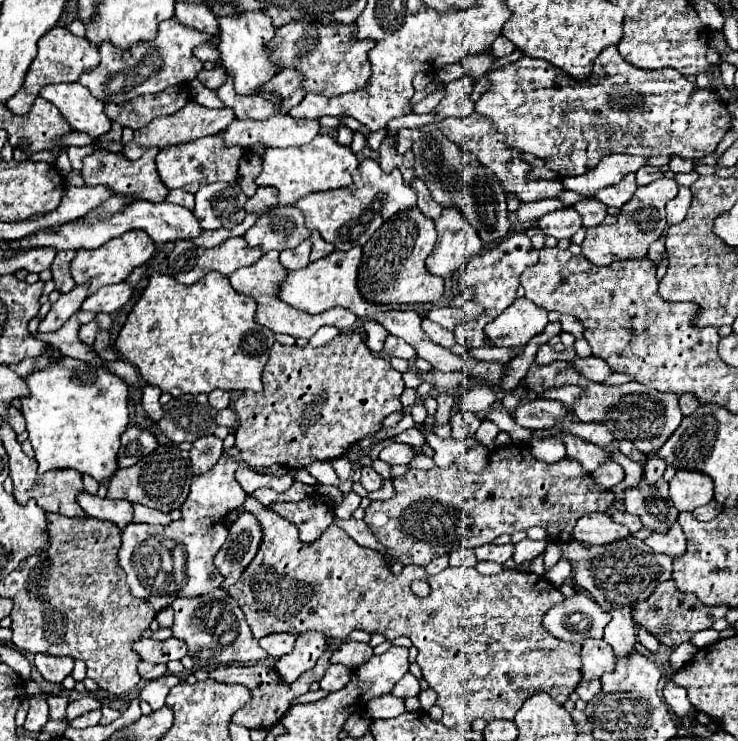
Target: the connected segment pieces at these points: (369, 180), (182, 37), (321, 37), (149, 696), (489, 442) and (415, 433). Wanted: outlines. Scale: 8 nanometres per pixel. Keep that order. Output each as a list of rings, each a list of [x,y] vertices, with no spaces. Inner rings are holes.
[[[367,158],[359,164],[353,174],[353,184],[341,190],[307,194],[297,202],[297,208],[305,214],[305,224],[309,230],[317,230],[325,242],[331,242],[337,250],[349,250],[353,246],[363,246],[381,224],[403,210],[413,210],[417,206],[417,194],[401,178],[399,170],[385,174],[381,166]]]
[[[175,18],[161,22],[157,38],[153,42],[143,42],[143,46],[133,46],[129,54],[119,54],[113,46],[105,44],[99,48],[101,64],[97,70],[87,72],[81,76],[81,84],[89,88],[89,92],[103,100],[103,102],[127,102],[139,94],[147,92],[161,92],[167,86],[181,84],[183,80],[195,80],[197,74],[203,70],[203,62],[193,56],[193,48],[209,40],[207,34],[189,30],[181,26]]]
[[[291,22],[277,30],[273,42],[269,44],[273,62],[283,70],[287,66],[297,68],[305,76],[307,92],[321,92],[329,96],[347,94],[359,88],[365,88],[369,82],[371,66],[367,60],[367,52],[375,46],[375,42],[365,42],[355,38],[355,24],[333,24],[321,26],[313,22]]]
[[[167,674],[167,676],[161,676],[157,680],[151,680],[147,682],[147,686],[141,690],[139,698],[149,702],[149,706],[155,710],[155,708],[161,708],[165,704],[165,698],[169,694],[169,690],[177,684],[179,680],[173,676],[173,674]]]
[[[483,420],[483,424],[481,424],[481,428],[477,430],[475,438],[477,438],[483,446],[487,446],[489,450],[493,450],[493,448],[495,448],[495,436],[497,436],[497,434],[499,434],[499,428],[497,428],[493,422]]]
[[[411,428],[411,430],[405,430],[405,432],[397,434],[397,436],[393,436],[393,442],[403,442],[403,444],[409,444],[415,450],[419,450],[423,446],[423,442],[425,442],[425,436],[417,428]]]

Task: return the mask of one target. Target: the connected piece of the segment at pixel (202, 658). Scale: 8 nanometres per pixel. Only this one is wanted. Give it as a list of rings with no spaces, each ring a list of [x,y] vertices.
[[[213,590],[201,598],[181,598],[173,604],[175,624],[173,638],[183,640],[189,648],[189,656],[195,666],[203,670],[217,668],[217,664],[257,664],[267,658],[265,650],[251,636],[247,620],[237,602],[225,590]]]

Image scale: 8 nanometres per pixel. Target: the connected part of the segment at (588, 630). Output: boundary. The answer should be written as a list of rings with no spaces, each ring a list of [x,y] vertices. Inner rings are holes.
[[[581,592],[555,604],[553,610],[545,614],[545,628],[555,638],[581,642],[585,638],[603,638],[609,620],[609,612],[605,612],[591,596]]]

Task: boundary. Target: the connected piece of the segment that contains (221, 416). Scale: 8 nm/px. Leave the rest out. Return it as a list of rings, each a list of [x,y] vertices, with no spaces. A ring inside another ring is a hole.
[[[225,408],[225,410],[219,410],[217,412],[217,424],[219,426],[227,426],[227,428],[233,428],[235,426],[235,422],[237,422],[237,416],[235,416],[235,412],[231,410],[231,408]]]

